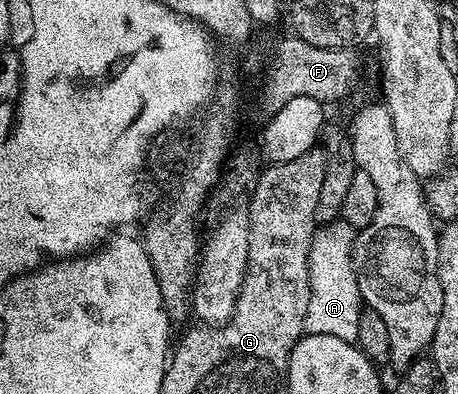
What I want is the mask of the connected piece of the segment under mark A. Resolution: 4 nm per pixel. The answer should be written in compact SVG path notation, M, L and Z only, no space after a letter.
M341 218L321 225L310 241L308 313L305 314L305 333L331 334L355 343L362 299L359 294L358 276L354 272L353 248L356 230Z

